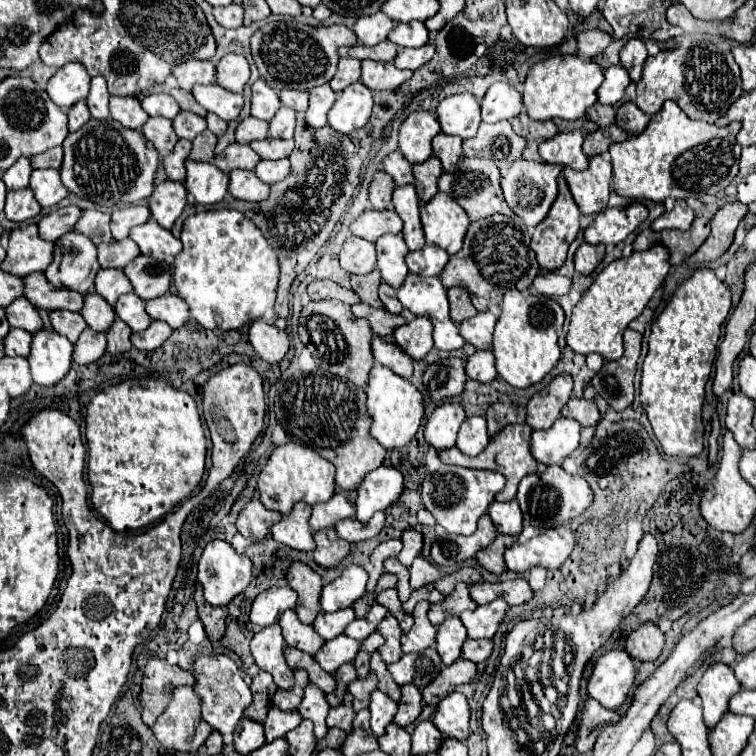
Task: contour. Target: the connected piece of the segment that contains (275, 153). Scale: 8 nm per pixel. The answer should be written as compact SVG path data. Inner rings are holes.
M262 139L256 143L250 143L250 147L262 157L262 159L284 159L290 157L294 149L294 141L284 141L284 139Z

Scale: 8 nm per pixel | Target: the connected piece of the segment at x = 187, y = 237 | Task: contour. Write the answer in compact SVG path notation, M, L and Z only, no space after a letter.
M214 209L190 215L182 227L180 241L184 249L174 261L174 285L178 295L188 303L192 317L204 329L242 329L246 323L252 323L254 319L264 317L268 311L274 311L280 277L278 253L246 215L242 215L236 209Z

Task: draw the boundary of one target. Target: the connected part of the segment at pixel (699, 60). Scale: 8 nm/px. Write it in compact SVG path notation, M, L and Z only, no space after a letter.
M698 35L692 37L690 47L676 47L660 51L654 57L648 57L644 63L644 75L638 83L636 105L650 117L654 117L664 101L672 99L690 119L702 119L714 123L722 117L728 107L742 95L740 67L732 57L732 43L724 37Z

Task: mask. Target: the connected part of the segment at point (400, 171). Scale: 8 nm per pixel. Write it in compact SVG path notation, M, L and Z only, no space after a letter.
M400 151L390 153L384 159L384 171L388 175L392 175L392 179L396 181L396 185L406 185L406 183L414 183L414 173L412 173L412 165L404 159L404 155Z

